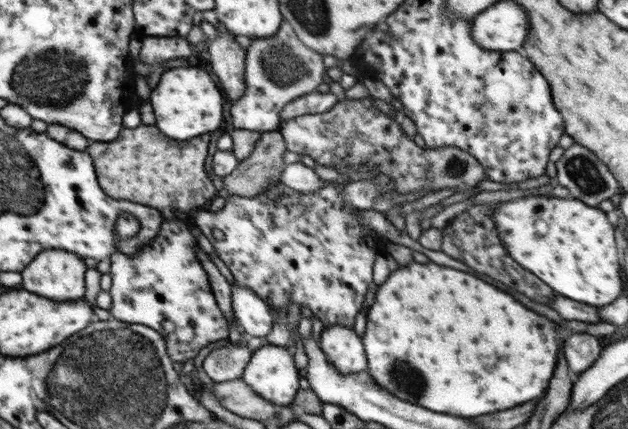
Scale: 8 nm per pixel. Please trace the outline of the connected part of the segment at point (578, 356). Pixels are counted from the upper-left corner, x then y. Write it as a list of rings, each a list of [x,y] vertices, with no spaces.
[[[572,334],[566,338],[564,352],[570,373],[577,377],[585,372],[598,359],[603,347],[602,339],[591,334]]]

